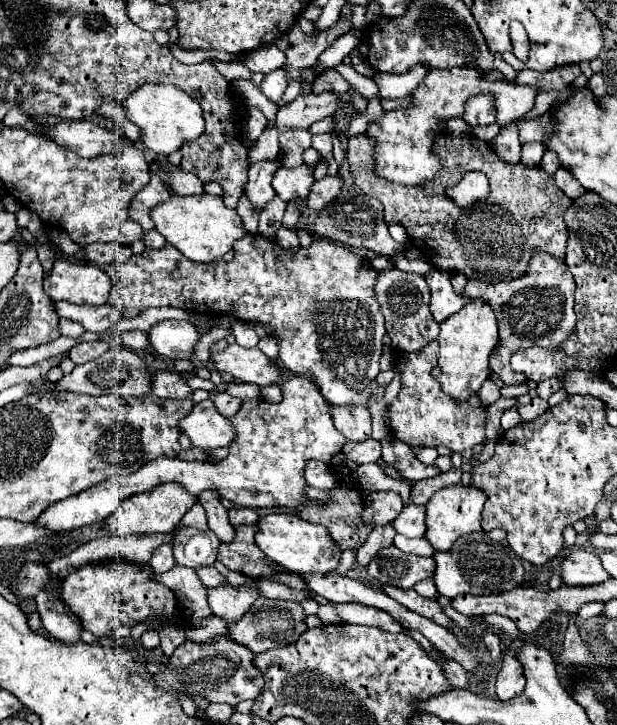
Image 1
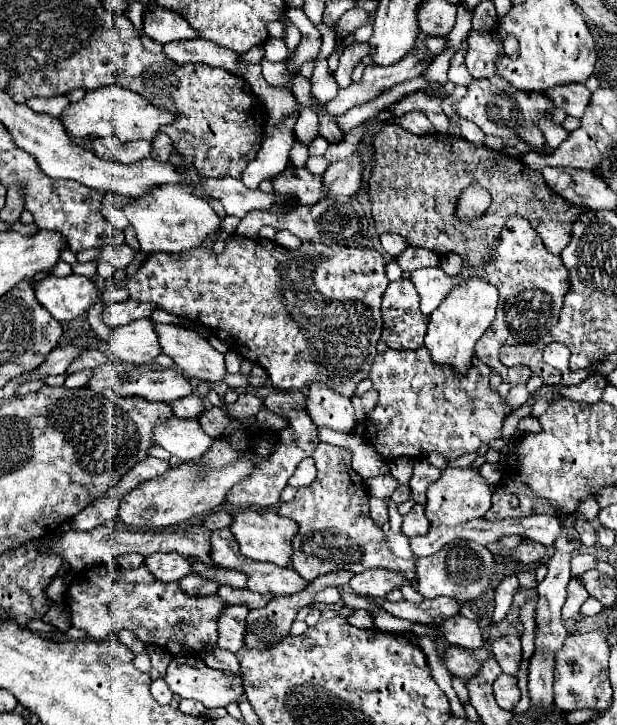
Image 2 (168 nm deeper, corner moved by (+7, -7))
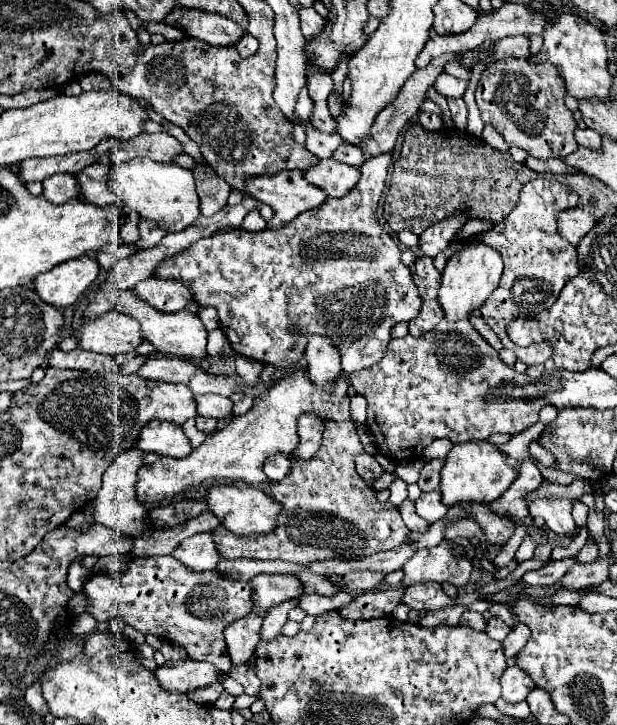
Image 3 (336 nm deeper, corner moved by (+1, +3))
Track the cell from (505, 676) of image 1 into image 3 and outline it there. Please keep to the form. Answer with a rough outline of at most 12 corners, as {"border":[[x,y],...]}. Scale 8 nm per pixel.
{"border":[[518,666],[500,678],[502,698],[512,704],[526,700],[532,678]]}

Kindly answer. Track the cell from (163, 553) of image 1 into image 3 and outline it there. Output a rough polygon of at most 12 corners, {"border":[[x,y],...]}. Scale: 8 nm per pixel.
{"border":[[210,532],[182,540],[172,556],[196,572],[216,570]]}

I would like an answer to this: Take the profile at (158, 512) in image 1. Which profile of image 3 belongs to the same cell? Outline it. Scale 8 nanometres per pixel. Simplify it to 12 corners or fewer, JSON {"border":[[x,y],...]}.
{"border":[[284,374],[186,458],[138,468],[156,504],[206,480],[272,484],[270,454],[298,446],[302,414],[352,420],[348,374]]}

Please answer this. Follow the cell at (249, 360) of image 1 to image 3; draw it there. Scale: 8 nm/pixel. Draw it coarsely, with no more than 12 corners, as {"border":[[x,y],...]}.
{"border":[[132,288],[114,310],[136,318],[142,338],[162,354],[206,356],[196,314],[160,312]]}

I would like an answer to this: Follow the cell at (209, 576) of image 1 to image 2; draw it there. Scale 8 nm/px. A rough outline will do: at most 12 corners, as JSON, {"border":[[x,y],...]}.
{"border":[[220,586],[216,596],[226,604],[260,608],[272,596],[250,590]]}

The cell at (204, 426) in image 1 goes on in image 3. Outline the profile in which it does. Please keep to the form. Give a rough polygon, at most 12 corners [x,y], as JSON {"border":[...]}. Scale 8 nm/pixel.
{"border":[[148,422],[134,448],[186,458],[192,446],[182,426]]}

